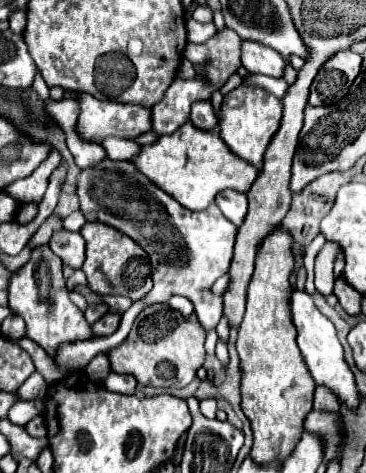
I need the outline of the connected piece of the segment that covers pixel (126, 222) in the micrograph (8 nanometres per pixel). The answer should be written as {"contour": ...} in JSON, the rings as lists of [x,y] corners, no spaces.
{"contour":[[[103,159],[99,165],[91,167],[91,169],[83,169],[79,179],[77,179],[77,193],[81,199],[81,211],[85,213],[87,221],[101,221],[107,225],[113,225],[115,229],[119,229],[121,233],[129,235],[135,243],[141,245],[141,249],[149,255],[151,259],[151,267],[153,267],[153,289],[139,301],[135,301],[121,317],[121,325],[119,329],[109,335],[109,337],[95,337],[95,339],[85,339],[85,341],[69,341],[63,343],[61,349],[57,349],[57,355],[51,357],[53,363],[57,367],[61,367],[63,371],[71,371],[71,369],[83,369],[97,353],[109,351],[111,347],[117,347],[121,341],[125,341],[125,337],[131,331],[131,323],[135,321],[135,317],[155,305],[155,303],[165,303],[169,301],[173,295],[183,295],[187,299],[191,299],[194,305],[194,311],[197,313],[199,321],[205,331],[211,331],[217,327],[219,319],[223,313],[223,298],[211,293],[211,285],[229,271],[229,263],[233,259],[233,247],[235,247],[235,237],[237,237],[237,227],[233,223],[229,223],[229,219],[225,219],[225,215],[221,213],[221,209],[213,203],[209,205],[205,211],[189,211],[185,209],[181,203],[177,203],[171,195],[167,195],[165,191],[161,191],[157,185],[153,185],[145,175],[141,175],[135,165],[131,161],[111,161],[111,159]]]}

